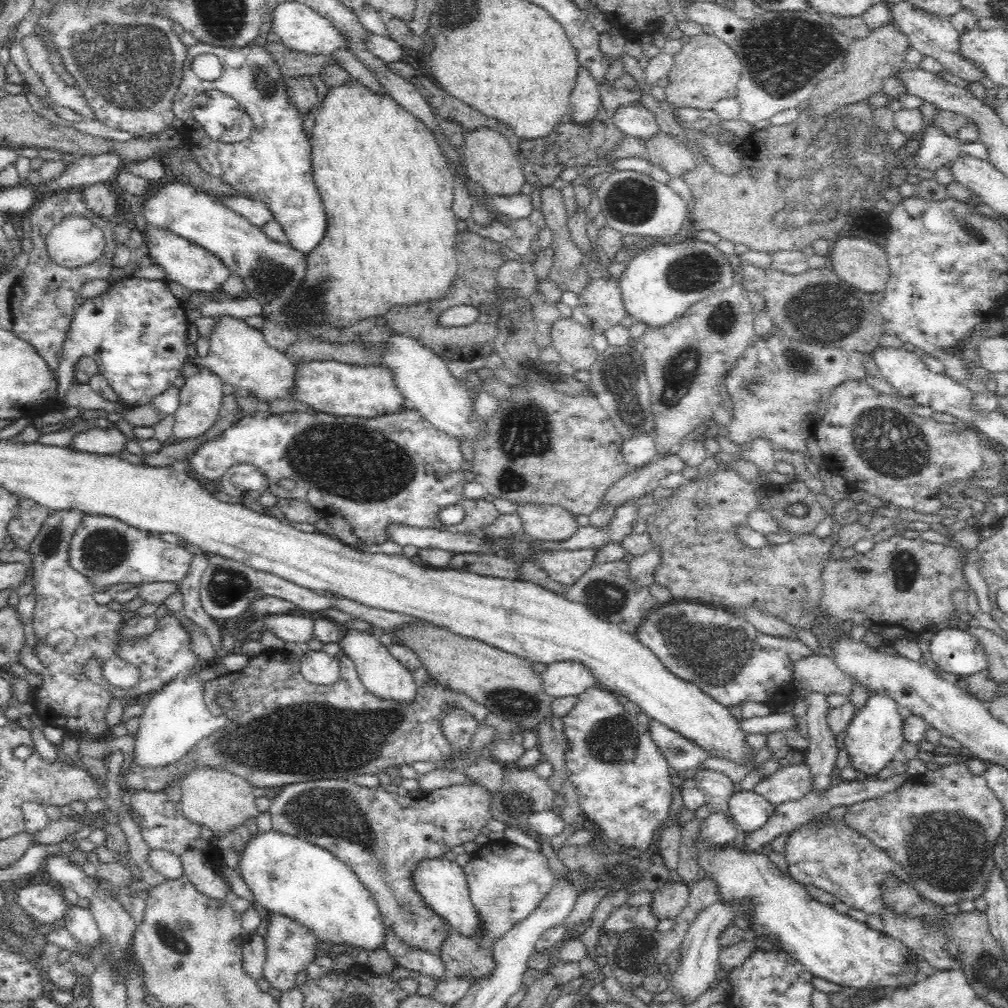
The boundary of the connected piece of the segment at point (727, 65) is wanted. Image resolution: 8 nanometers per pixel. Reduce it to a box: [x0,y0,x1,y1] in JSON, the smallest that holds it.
[665,32,741,110]

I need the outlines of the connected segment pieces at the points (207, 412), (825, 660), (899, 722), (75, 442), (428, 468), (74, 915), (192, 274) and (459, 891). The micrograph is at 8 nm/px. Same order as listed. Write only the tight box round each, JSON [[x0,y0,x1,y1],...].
[[173,367,224,441],[792,653,852,698],[844,690,905,776],[68,427,127,455],[187,409,530,548],[61,904,101,951],[144,226,231,292],[411,856,479,938]]

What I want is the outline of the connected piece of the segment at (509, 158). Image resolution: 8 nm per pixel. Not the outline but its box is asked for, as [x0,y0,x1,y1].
[461,127,527,196]

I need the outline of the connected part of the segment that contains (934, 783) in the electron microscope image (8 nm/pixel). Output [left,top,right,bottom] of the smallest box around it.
[842,761,1006,906]

